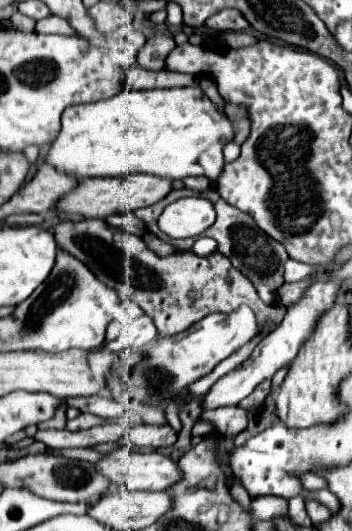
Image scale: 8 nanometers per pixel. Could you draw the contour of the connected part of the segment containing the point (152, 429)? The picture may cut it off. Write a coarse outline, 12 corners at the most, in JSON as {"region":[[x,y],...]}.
{"region":[[136,424],[126,436],[138,448],[176,440],[170,426]]}

